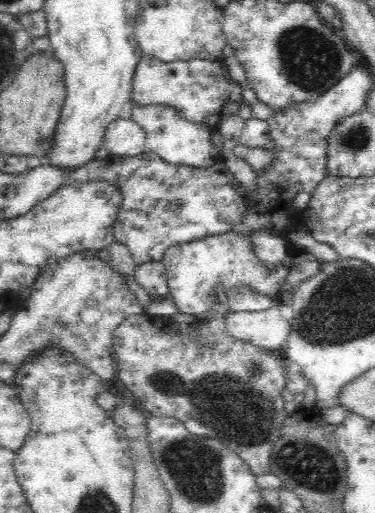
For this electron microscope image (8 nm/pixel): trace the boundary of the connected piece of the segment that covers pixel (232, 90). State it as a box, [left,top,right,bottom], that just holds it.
[130,55,243,125]

